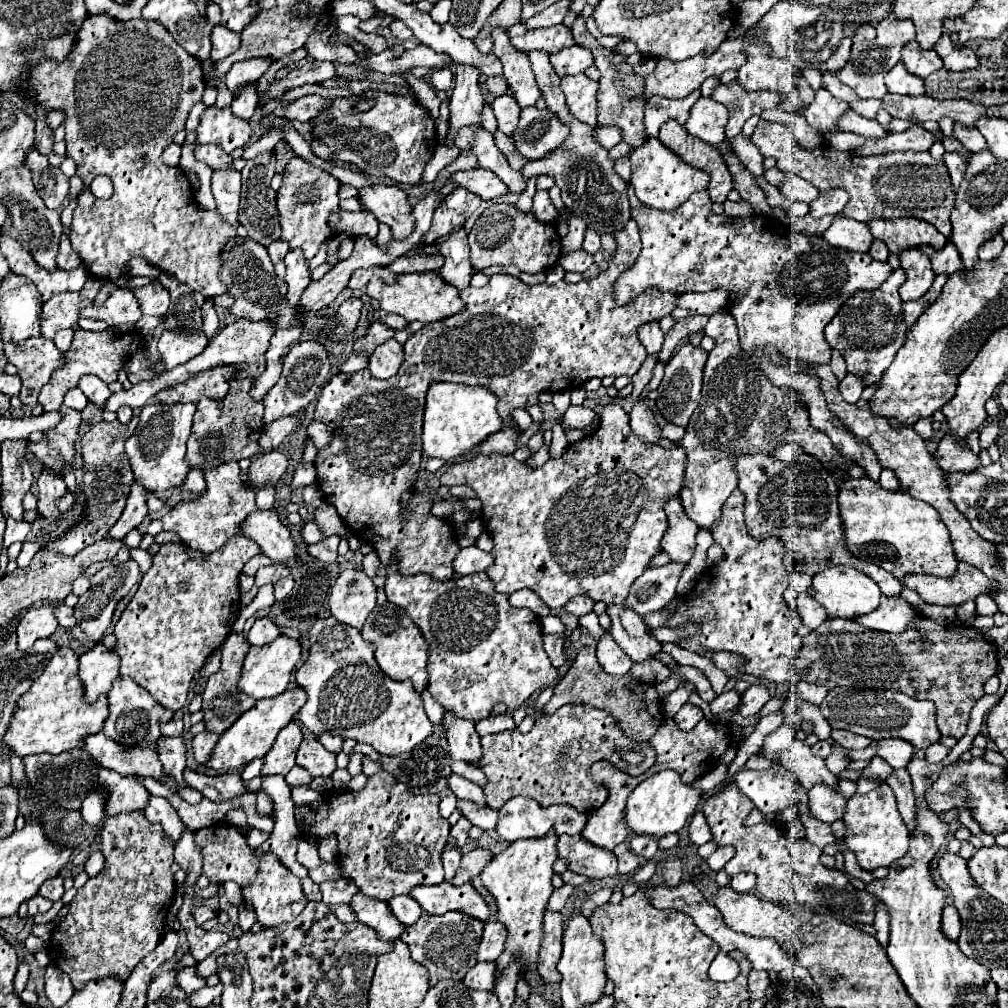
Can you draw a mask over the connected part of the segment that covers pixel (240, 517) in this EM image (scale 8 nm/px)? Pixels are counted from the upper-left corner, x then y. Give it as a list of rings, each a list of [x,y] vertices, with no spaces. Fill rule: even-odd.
[[[228,461],[216,469],[204,471],[206,479],[206,491],[192,501],[180,502],[180,505],[172,507],[162,517],[162,527],[168,531],[176,531],[180,539],[202,553],[214,553],[220,549],[230,537],[242,533],[242,523],[250,513],[258,511],[256,505],[256,493],[252,487],[244,485],[240,477],[240,467],[236,461]]]

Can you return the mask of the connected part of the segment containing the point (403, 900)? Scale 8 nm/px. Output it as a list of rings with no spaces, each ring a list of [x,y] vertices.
[[[400,895],[392,901],[388,901],[388,905],[390,905],[392,913],[396,915],[396,919],[404,925],[414,925],[422,915],[420,905],[412,897],[406,897],[406,895]]]

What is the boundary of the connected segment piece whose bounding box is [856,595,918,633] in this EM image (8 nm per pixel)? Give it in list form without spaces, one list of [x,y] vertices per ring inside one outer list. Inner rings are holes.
[[[880,597],[880,605],[878,609],[874,609],[872,613],[860,615],[856,617],[862,625],[866,625],[868,629],[876,629],[876,631],[888,631],[888,633],[904,633],[906,625],[916,617],[918,613],[914,611],[914,607],[902,599],[902,597]]]

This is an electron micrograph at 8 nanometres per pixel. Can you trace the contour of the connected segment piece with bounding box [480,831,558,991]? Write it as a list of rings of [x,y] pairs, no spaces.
[[[550,831],[542,839],[518,839],[514,841],[506,851],[494,857],[484,871],[480,873],[480,879],[488,893],[494,897],[498,911],[496,919],[508,929],[508,939],[506,939],[506,949],[502,957],[496,961],[496,981],[502,977],[502,971],[512,963],[518,961],[522,963],[520,975],[524,981],[530,985],[530,989],[542,987],[542,977],[536,973],[536,959],[538,959],[538,947],[540,947],[540,933],[542,933],[542,915],[548,905],[548,899],[554,891],[552,887],[552,875],[554,875],[554,861],[558,859],[556,851],[556,841],[558,837],[554,831]]]

